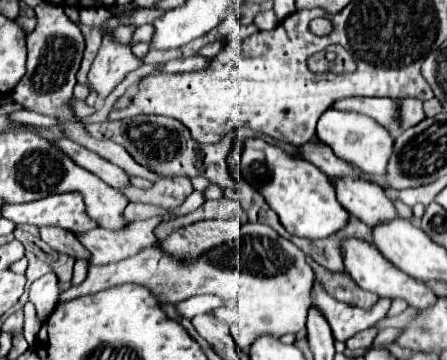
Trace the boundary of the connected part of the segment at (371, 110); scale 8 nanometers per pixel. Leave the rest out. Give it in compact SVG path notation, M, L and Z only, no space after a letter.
M342 98L334 104L336 110L358 112L376 120L382 128L390 132L390 136L398 136L402 132L400 104L390 98Z

